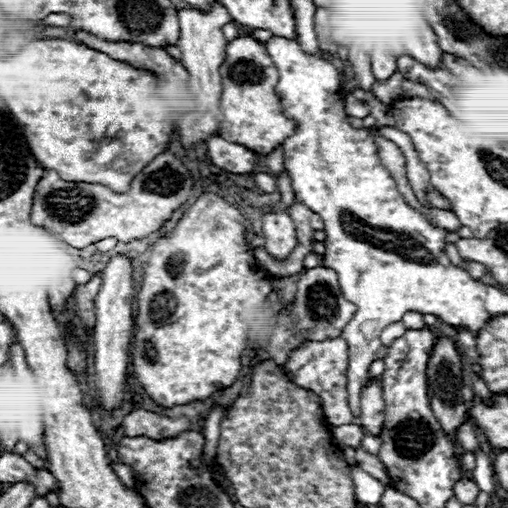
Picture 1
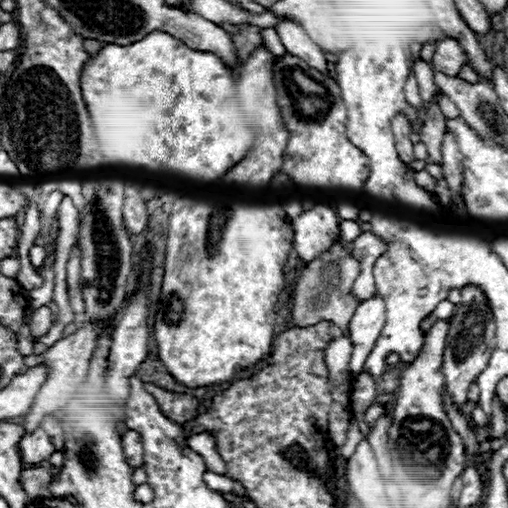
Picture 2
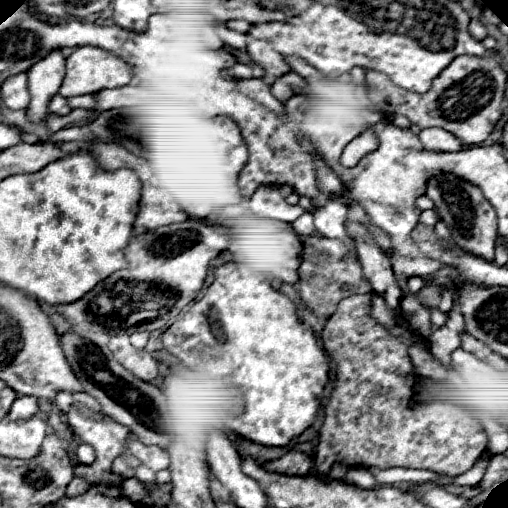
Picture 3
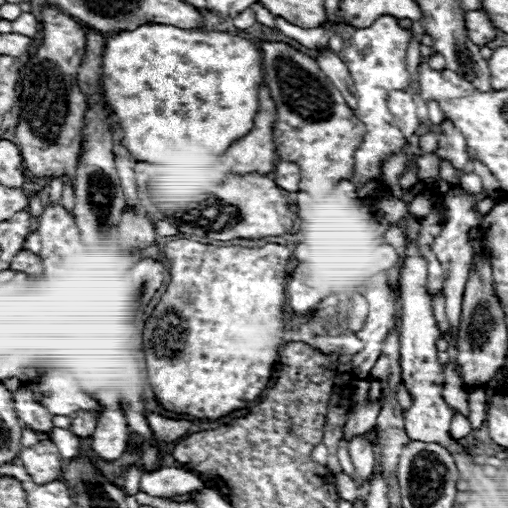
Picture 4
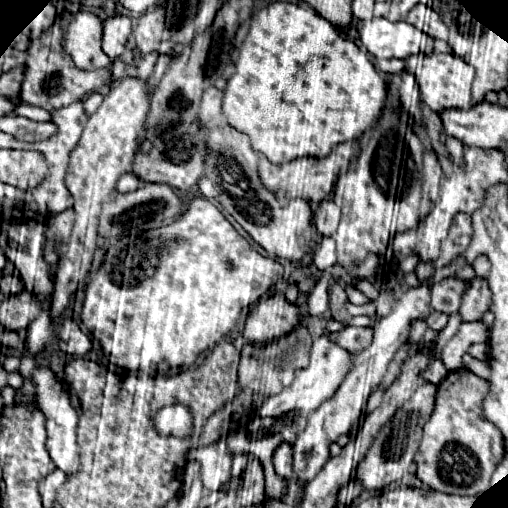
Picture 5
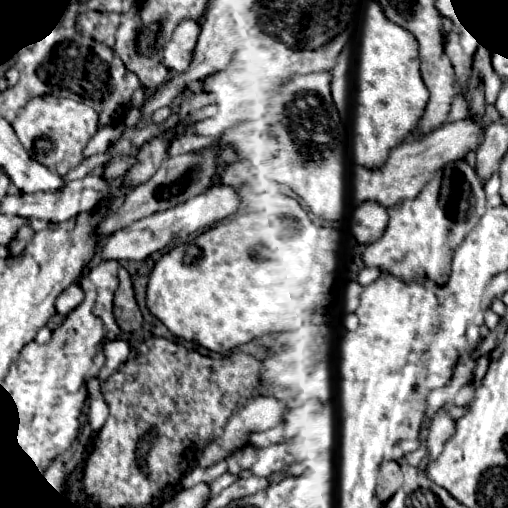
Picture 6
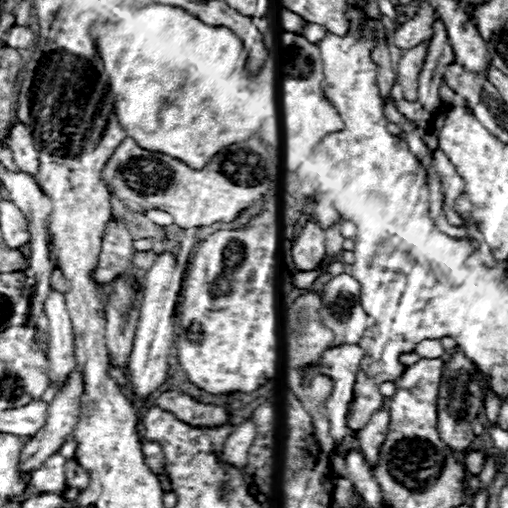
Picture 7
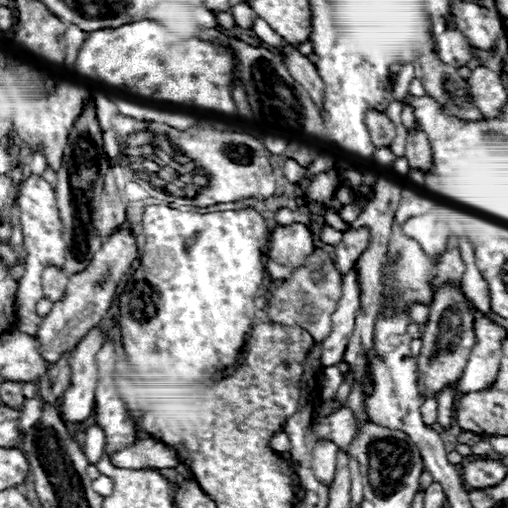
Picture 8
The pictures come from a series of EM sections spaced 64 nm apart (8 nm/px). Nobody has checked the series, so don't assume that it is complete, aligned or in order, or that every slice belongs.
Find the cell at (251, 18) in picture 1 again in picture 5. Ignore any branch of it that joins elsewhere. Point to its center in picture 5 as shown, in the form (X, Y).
(444, 81)

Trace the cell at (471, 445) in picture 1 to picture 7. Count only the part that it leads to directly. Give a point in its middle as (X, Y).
(473, 462)

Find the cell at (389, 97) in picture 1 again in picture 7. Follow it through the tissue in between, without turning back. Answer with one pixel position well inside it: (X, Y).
(447, 96)

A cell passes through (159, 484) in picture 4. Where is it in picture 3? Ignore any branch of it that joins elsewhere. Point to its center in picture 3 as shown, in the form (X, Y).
(363, 479)

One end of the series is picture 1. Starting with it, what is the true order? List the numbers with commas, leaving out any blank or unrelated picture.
1, 7, 6, 2, 3, 8, 4, 5

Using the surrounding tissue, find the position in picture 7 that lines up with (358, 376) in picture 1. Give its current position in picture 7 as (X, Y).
(364, 390)

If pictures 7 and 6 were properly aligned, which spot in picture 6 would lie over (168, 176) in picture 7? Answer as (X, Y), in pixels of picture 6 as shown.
(322, 127)

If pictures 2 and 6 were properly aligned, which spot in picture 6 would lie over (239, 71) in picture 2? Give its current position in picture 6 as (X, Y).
(428, 127)

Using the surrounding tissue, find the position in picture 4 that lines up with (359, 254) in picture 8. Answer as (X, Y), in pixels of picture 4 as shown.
(380, 275)

